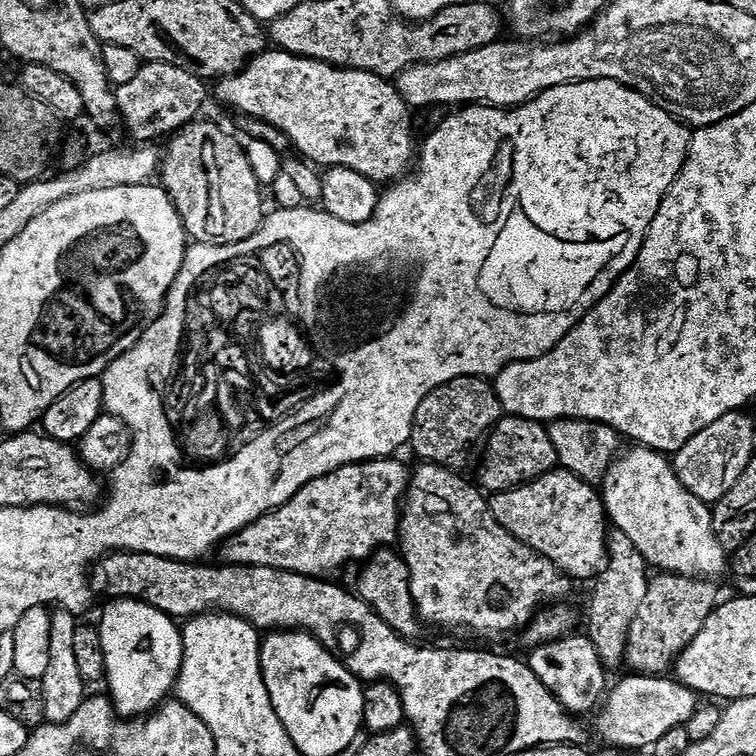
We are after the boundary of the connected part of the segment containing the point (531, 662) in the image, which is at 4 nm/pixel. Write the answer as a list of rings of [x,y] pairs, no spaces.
[[[587,635],[564,636],[561,640],[535,645],[529,652],[532,653],[526,656],[528,668],[534,670],[538,682],[542,682],[546,690],[556,695],[565,710],[573,714],[597,711],[606,692],[606,683],[604,684],[606,669],[598,658],[594,642],[589,640]]]

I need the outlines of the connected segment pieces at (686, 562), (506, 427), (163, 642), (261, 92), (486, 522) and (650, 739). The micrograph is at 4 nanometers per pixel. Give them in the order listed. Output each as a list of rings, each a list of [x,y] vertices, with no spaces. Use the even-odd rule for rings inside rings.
[[[632,446],[628,453],[617,455],[608,467],[602,481],[602,499],[607,519],[614,523],[615,531],[626,534],[634,546],[644,555],[653,569],[664,574],[693,578],[716,578],[724,572],[726,549],[718,542],[712,525],[712,508],[702,503],[676,477],[673,461],[663,452],[652,448]]]
[[[505,415],[501,418],[491,432],[487,433],[483,448],[478,484],[488,494],[509,492],[511,488],[528,484],[553,471],[558,464],[554,442],[550,442],[547,427],[539,420],[523,420],[521,416]]]
[[[112,600],[109,605],[98,623],[106,688],[121,717],[143,718],[165,703],[175,689],[184,661],[182,628],[173,617],[140,600]]]
[[[279,50],[261,52],[259,56],[243,65],[241,72],[244,72],[241,76],[225,75],[217,83],[221,84],[214,88],[214,96],[226,107],[241,112],[242,115],[248,116],[247,118],[261,120],[277,127],[289,138],[293,149],[297,153],[301,152],[299,155],[305,161],[316,166],[324,164],[325,169],[349,168],[377,186],[401,179],[413,167],[412,124],[408,121],[410,105],[402,92],[392,85],[395,83],[389,82],[385,77],[353,68],[338,68],[335,64]],[[371,140],[372,160],[360,160],[360,147]]]
[[[424,462],[419,466],[420,468],[417,472],[415,469],[414,477],[409,479],[409,487],[400,517],[398,548],[407,563],[408,585],[410,586],[411,597],[414,598],[417,615],[423,623],[427,625],[430,623],[442,628],[465,628],[468,632],[489,632],[490,635],[496,636],[499,632],[512,632],[516,627],[519,629],[521,626],[527,625],[532,617],[536,615],[541,605],[548,606],[553,602],[563,601],[567,597],[564,595],[571,590],[573,581],[557,568],[554,561],[548,560],[542,554],[538,554],[530,546],[526,546],[521,540],[514,538],[514,534],[506,531],[494,518],[492,505],[479,487],[474,484],[473,486],[468,484],[459,477],[459,473],[456,473],[453,469],[445,468],[441,464]]]
[[[628,674],[625,680],[620,680],[613,688],[611,685],[607,689],[595,717],[596,732],[606,743],[613,744],[616,748],[647,749],[669,730],[687,725],[697,707],[697,693],[675,679]]]

